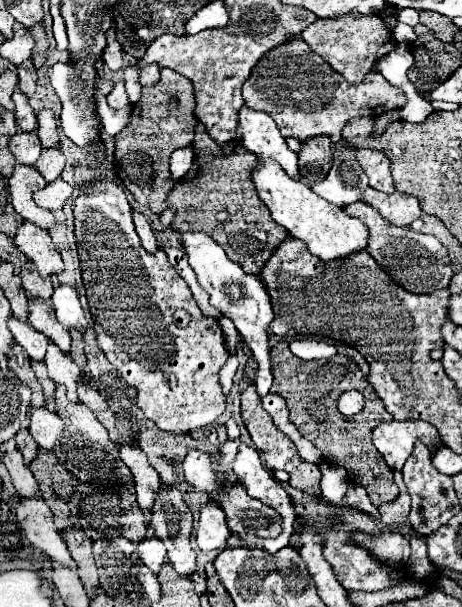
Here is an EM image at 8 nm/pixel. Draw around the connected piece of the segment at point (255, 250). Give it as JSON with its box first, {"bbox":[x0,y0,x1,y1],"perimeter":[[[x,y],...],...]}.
{"bbox":[167,123,287,275],"perimeter":[[[197,123],[193,141],[195,161],[191,171],[175,183],[175,189],[167,197],[167,207],[175,211],[175,231],[203,231],[215,243],[219,243],[233,263],[239,263],[245,273],[257,275],[267,263],[271,253],[287,237],[287,229],[279,227],[261,199],[257,199],[255,185],[251,183],[251,169],[257,165],[257,157],[243,149],[239,141],[219,147],[207,131]]]}

